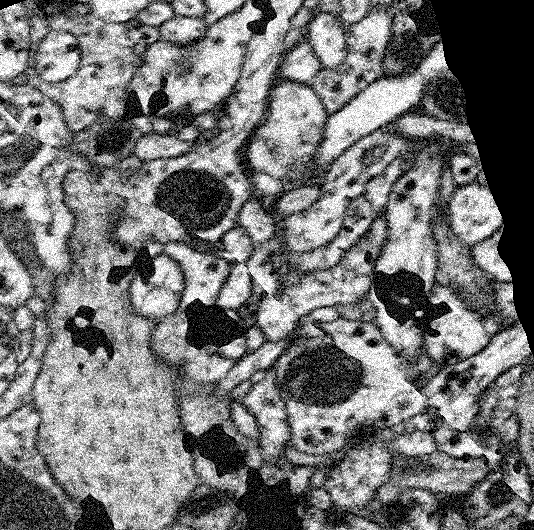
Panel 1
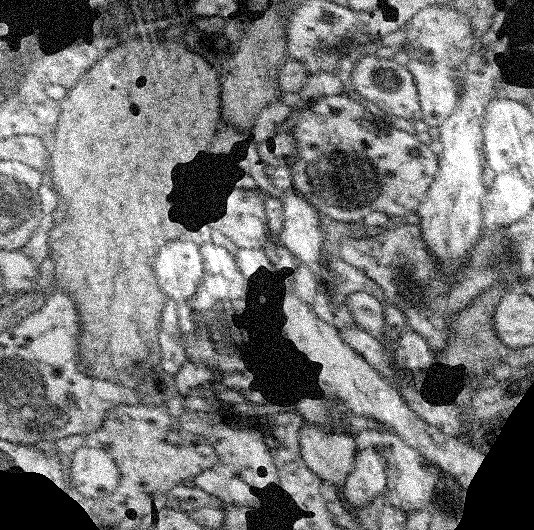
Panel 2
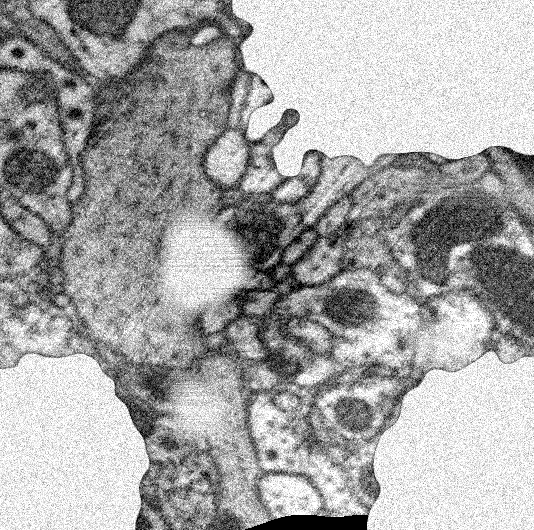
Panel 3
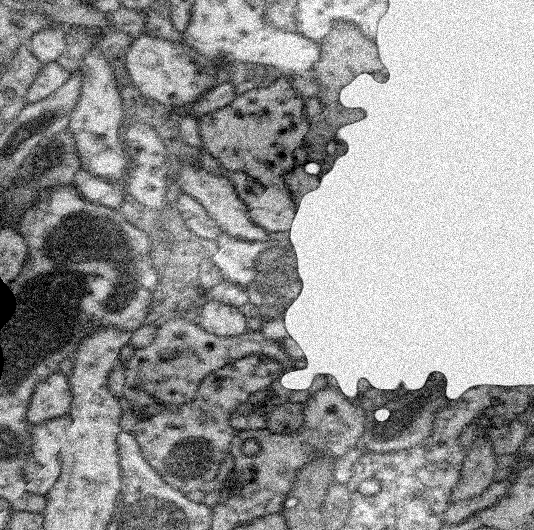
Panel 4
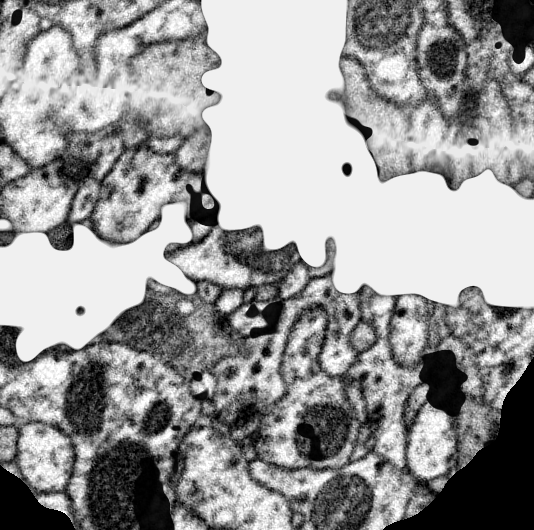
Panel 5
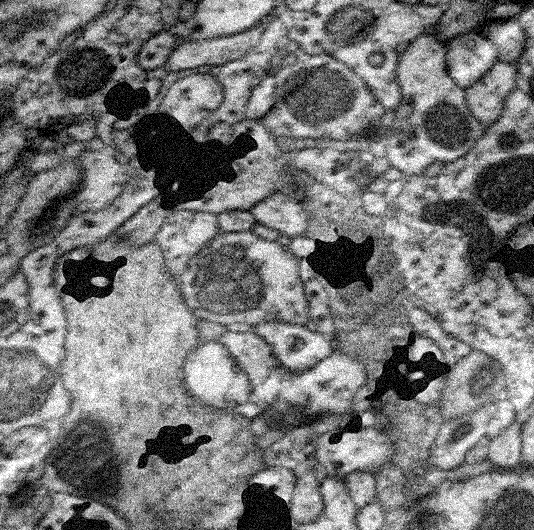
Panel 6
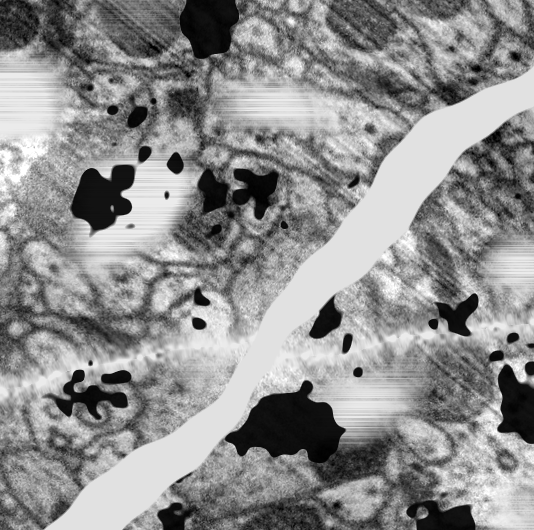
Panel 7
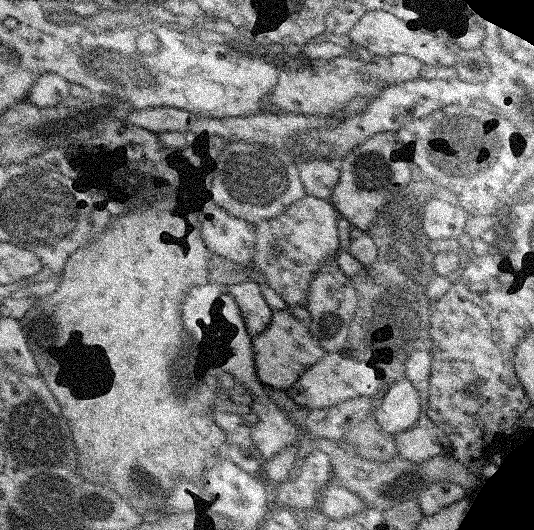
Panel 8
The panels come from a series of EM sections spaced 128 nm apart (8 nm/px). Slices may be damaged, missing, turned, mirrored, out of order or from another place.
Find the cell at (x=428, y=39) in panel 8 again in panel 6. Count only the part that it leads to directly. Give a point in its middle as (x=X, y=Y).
(x=190, y=53)

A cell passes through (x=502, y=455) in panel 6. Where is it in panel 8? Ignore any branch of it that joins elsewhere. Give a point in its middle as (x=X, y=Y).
(x=433, y=528)

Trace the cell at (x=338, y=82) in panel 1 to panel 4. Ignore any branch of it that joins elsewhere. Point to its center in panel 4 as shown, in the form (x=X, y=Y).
(x=50, y=77)

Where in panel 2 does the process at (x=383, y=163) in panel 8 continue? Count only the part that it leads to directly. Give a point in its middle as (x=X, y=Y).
(x=302, y=233)

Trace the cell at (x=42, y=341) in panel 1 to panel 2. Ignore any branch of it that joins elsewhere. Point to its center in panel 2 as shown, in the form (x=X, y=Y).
(x=28, y=149)

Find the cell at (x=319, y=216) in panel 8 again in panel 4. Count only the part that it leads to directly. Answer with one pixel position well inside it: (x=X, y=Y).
(x=287, y=279)

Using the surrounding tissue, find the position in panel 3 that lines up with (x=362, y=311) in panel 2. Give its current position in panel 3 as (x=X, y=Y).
(x=408, y=188)

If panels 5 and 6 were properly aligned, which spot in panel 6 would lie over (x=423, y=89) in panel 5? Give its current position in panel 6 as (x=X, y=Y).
(x=25, y=304)

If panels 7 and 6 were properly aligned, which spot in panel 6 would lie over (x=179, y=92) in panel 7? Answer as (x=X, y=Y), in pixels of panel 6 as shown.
(x=275, y=156)

